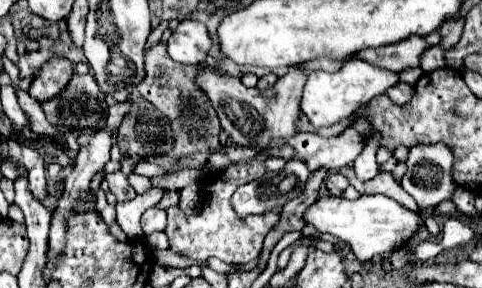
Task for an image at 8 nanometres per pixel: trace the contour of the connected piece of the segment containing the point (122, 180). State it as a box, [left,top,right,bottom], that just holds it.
[106,171,136,203]

